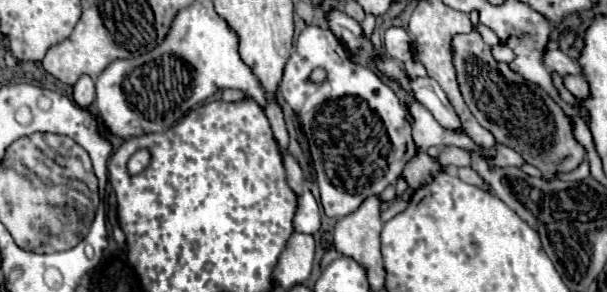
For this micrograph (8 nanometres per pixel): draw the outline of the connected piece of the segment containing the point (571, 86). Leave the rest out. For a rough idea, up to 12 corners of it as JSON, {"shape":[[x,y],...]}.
{"shape":[[581,74],[563,76],[563,84],[577,98],[589,96]]}

